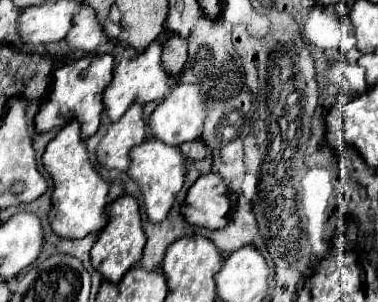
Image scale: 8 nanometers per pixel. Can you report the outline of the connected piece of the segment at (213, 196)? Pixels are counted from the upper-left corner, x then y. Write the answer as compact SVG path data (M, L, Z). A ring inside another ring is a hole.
M216 172L200 176L188 190L182 214L186 222L210 230L226 226L226 216L232 204L228 198L228 186L224 178Z

